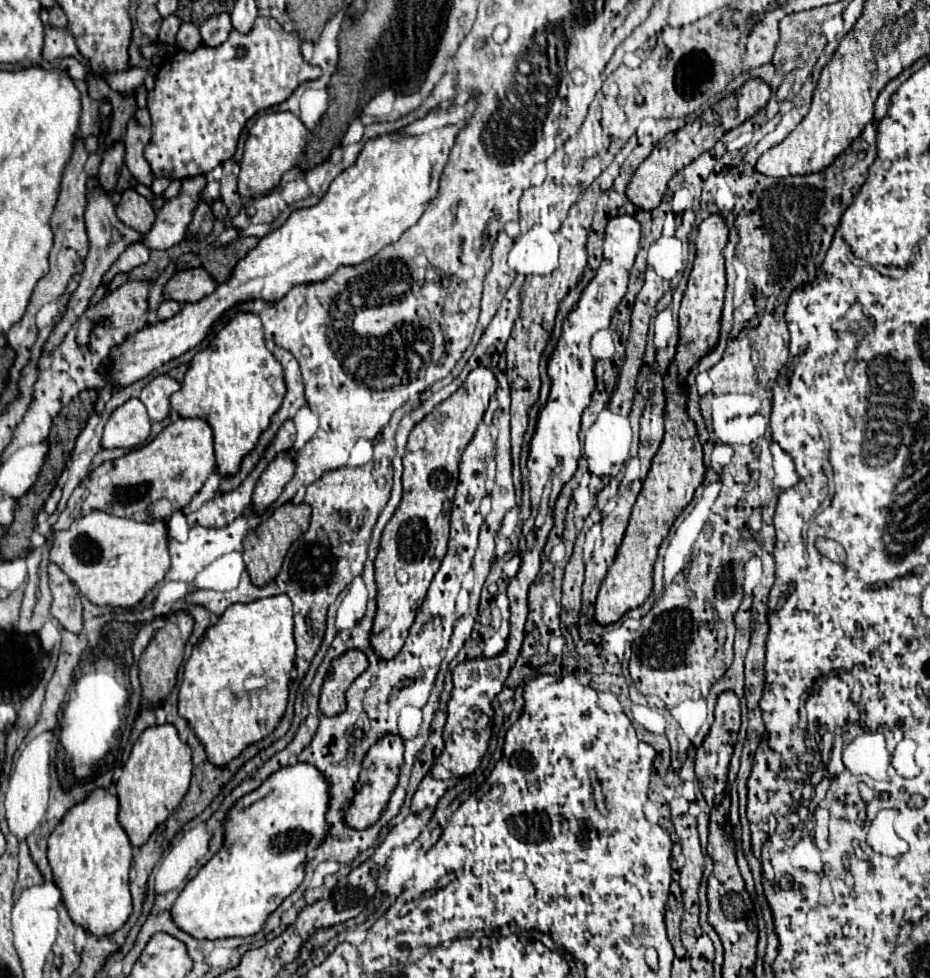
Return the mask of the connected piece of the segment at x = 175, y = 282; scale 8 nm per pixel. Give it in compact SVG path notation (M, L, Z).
M204 268L178 270L164 286L164 300L176 300L180 304L198 302L200 298L212 294L216 282Z

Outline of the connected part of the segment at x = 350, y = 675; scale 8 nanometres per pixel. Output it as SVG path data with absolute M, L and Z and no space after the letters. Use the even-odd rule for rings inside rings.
M348 650L330 664L330 672L320 690L320 712L324 716L336 716L344 710L344 690L368 668L368 660L360 650Z

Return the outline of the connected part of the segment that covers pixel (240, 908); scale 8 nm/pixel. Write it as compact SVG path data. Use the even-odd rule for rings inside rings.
M296 762L292 766L284 766L278 772L270 774L260 788L244 794L226 814L222 830L224 842L218 854L214 854L198 874L184 886L176 902L172 904L172 920L174 924L190 934L192 938L228 938L228 936L252 936L262 930L268 914L272 914L280 902L290 896L300 882L304 880L304 864L306 854L312 852L326 834L326 814L328 808L328 784L324 774L320 774L314 766Z

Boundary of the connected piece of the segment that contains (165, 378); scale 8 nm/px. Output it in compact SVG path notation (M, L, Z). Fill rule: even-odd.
M160 374L152 378L140 392L140 400L144 402L148 416L152 422L162 422L170 412L170 394L176 392L180 384L168 374Z

